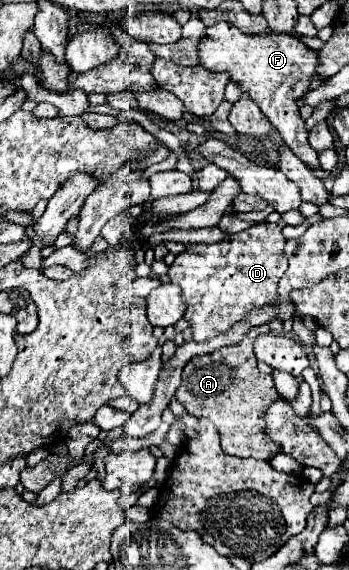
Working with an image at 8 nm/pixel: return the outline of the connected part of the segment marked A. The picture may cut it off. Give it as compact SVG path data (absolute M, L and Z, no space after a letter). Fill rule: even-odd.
M267 325L253 327L242 345L222 347L210 355L194 357L182 373L182 383L176 391L176 399L184 405L184 409L194 417L206 417L214 421L220 431L222 449L234 457L252 457L270 461L280 453L280 445L266 437L266 409L280 399L272 375L264 375L256 367L254 355L254 337L269 333Z

